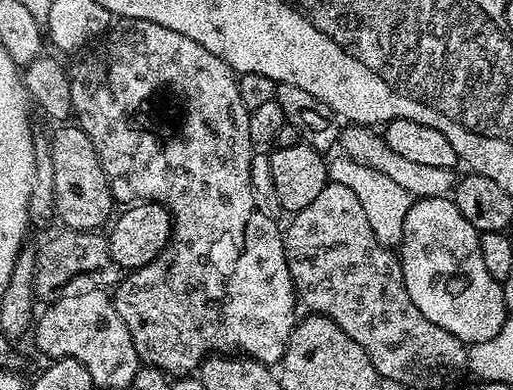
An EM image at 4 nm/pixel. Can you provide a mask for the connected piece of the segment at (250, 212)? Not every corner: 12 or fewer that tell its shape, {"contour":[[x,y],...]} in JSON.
{"contour":[[147,19],[73,68],[170,242],[112,298],[143,364],[278,365],[282,235],[236,72]]}

